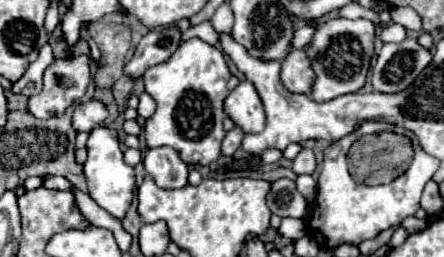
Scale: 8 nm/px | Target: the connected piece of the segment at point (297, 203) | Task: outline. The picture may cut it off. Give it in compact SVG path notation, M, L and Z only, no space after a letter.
M280 178L272 184L268 192L268 208L280 218L304 218L308 214L306 198L288 178Z

